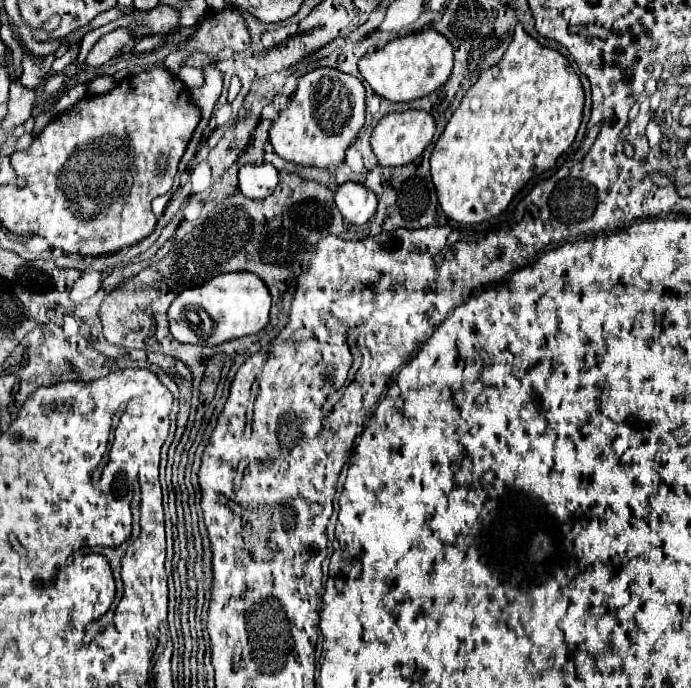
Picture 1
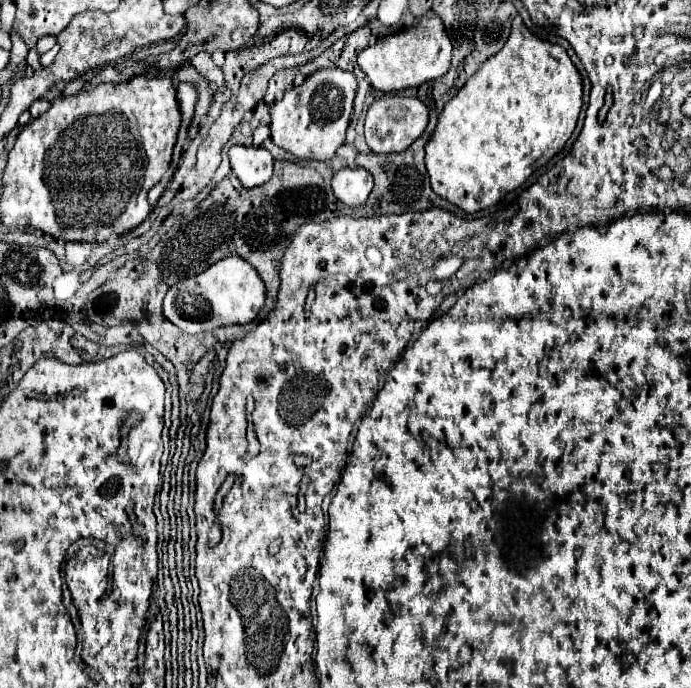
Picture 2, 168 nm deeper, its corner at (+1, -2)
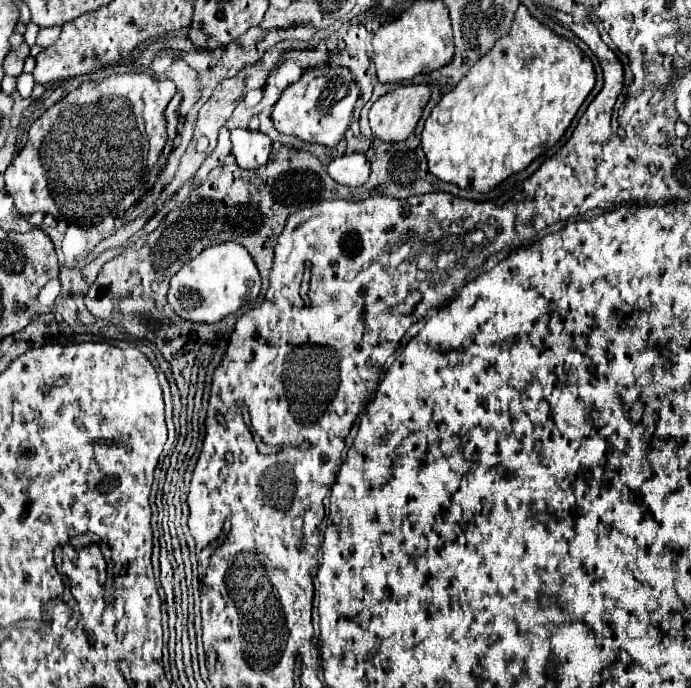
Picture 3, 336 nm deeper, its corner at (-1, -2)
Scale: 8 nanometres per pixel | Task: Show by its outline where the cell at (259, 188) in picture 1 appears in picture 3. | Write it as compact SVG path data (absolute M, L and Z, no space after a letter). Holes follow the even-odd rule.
M233 130L231 144L233 144L233 156L237 160L237 166L243 170L255 170L259 166L265 166L265 162L269 162L271 140L261 132Z

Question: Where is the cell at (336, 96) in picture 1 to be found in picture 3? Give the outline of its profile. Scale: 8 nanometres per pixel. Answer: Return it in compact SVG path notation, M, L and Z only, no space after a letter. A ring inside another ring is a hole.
M317 66L305 70L301 80L287 86L273 106L273 126L277 132L287 136L297 136L307 144L319 144L325 148L335 148L343 138L351 122L351 112L359 88L351 78L351 72L343 66Z

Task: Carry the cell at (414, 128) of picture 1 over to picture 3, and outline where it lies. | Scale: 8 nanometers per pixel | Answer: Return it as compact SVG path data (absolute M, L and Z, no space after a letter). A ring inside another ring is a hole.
M399 86L377 98L369 110L369 126L383 142L405 142L431 98L427 86Z

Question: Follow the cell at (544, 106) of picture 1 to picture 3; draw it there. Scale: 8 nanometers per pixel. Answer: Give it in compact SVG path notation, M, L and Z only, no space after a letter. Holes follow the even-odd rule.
M519 6L509 34L497 40L495 46L471 66L463 80L441 98L427 118L421 148L427 156L431 174L463 190L475 190L479 194L491 192L509 176L525 170L535 158L561 140L593 86L593 64L577 44L557 36L553 30L539 24L525 6Z

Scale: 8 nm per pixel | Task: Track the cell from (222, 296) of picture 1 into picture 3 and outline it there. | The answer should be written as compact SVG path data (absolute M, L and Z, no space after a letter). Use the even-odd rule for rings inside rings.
M225 242L203 250L171 278L167 302L175 314L187 322L213 324L229 314L235 314L247 302L257 300L259 290L261 278L251 254L235 242Z

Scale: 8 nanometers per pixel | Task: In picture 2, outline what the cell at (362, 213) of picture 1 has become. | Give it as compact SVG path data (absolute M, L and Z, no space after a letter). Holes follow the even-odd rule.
M341 168L333 174L331 180L335 196L349 204L349 206L361 206L367 202L369 192L373 190L373 178L365 168Z

